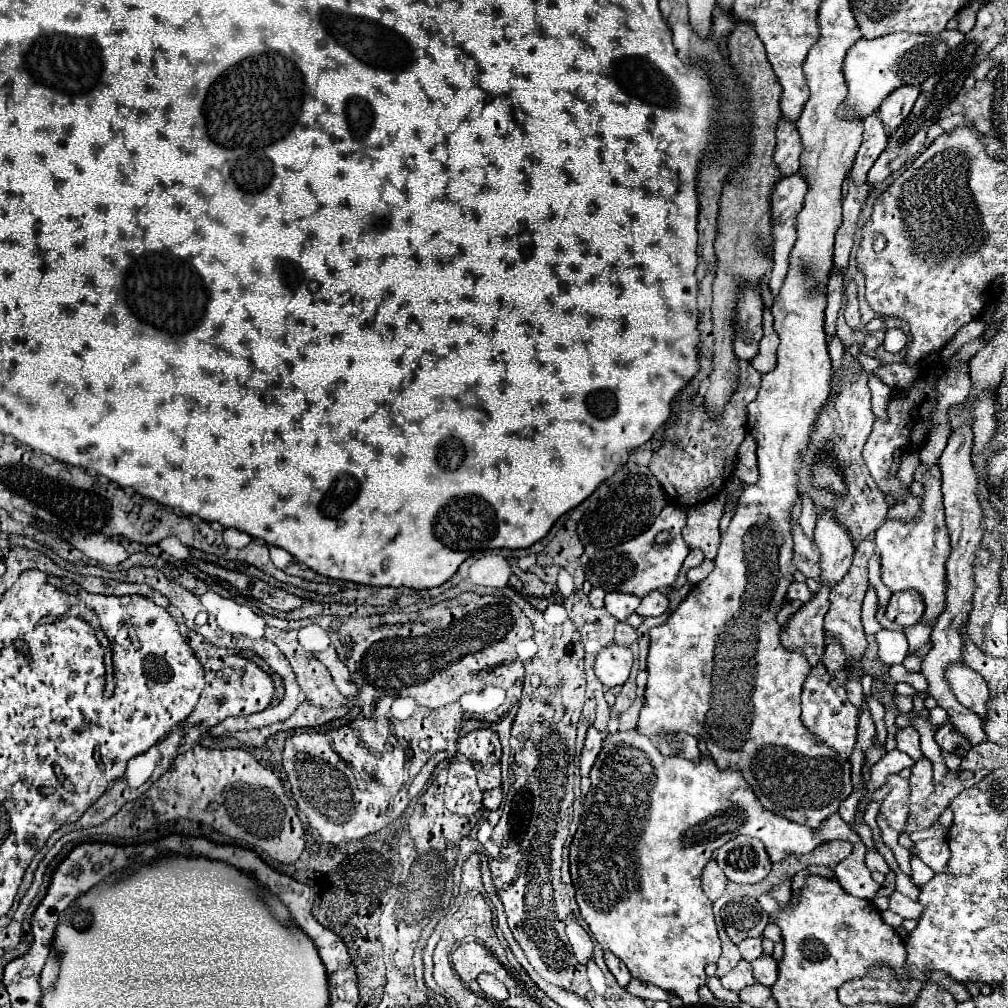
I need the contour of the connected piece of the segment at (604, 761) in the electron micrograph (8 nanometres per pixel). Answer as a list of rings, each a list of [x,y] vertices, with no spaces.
[[[615,731],[603,739],[603,749],[591,769],[591,789],[585,795],[585,811],[577,833],[569,847],[569,867],[575,887],[575,901],[583,921],[589,925],[597,943],[615,953],[629,969],[633,979],[653,983],[661,989],[673,989],[685,1005],[697,1005],[697,989],[707,985],[705,967],[717,963],[721,941],[715,927],[713,905],[701,889],[701,871],[711,853],[739,833],[763,841],[773,863],[785,861],[789,855],[811,853],[821,841],[843,839],[855,845],[851,857],[835,867],[839,885],[861,899],[873,899],[881,885],[865,867],[867,848],[861,838],[837,813],[827,819],[819,833],[787,821],[775,813],[767,813],[739,771],[721,771],[711,757],[687,761],[681,757],[665,757],[645,735],[637,731]]]

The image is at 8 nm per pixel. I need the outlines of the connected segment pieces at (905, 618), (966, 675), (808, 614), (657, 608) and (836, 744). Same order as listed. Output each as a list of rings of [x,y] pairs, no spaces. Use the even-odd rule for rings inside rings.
[[[899,591],[891,595],[885,617],[903,627],[909,627],[919,621],[919,617],[923,615],[923,609],[925,609],[923,597],[917,591]]]
[[[951,665],[947,669],[947,681],[955,693],[955,697],[973,713],[977,713],[983,721],[987,719],[987,701],[989,691],[987,683],[979,673],[969,669],[967,665]]]
[[[823,585],[817,595],[811,597],[781,631],[781,645],[785,649],[801,651],[807,655],[811,665],[817,665],[825,649],[823,615],[829,609],[829,587]]]
[[[655,591],[655,593],[649,593],[647,597],[641,599],[641,605],[639,609],[635,611],[637,615],[641,617],[649,617],[649,615],[661,615],[665,609],[667,609],[669,601],[667,601],[667,595],[661,593],[661,591]]]
[[[821,663],[813,667],[813,671],[807,675],[805,693],[801,693],[801,721],[827,747],[835,749],[841,757],[851,759],[851,753],[857,743],[859,709],[849,701],[845,687],[835,677],[831,677]]]

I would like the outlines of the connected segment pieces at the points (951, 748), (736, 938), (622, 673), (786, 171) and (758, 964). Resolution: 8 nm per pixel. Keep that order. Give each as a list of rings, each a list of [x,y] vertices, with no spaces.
[[[949,723],[945,725],[939,725],[937,731],[935,731],[935,741],[937,745],[947,751],[947,753],[953,753],[957,757],[965,757],[967,751],[971,749],[971,743],[967,741],[967,737],[963,737],[957,729],[953,729]]]
[[[739,897],[721,909],[721,919],[729,939],[739,945],[747,937],[761,937],[769,915],[763,911],[757,899]]]
[[[611,645],[603,649],[595,661],[595,675],[605,687],[623,685],[631,673],[633,655],[629,649]]]
[[[787,117],[779,119],[777,127],[777,147],[775,147],[775,165],[779,167],[781,175],[791,175],[799,169],[799,157],[803,153],[801,135],[797,131],[797,125],[787,121]]]
[[[763,953],[755,961],[751,961],[751,965],[753,965],[753,977],[755,977],[757,983],[771,987],[777,981],[777,963],[775,963],[773,955]]]

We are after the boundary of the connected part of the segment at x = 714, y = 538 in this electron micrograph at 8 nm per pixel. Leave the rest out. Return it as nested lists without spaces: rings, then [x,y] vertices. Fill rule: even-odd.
[[[725,493],[709,501],[701,501],[687,511],[685,531],[682,536],[689,549],[701,549],[705,557],[715,557],[719,549],[719,519],[723,517]]]

